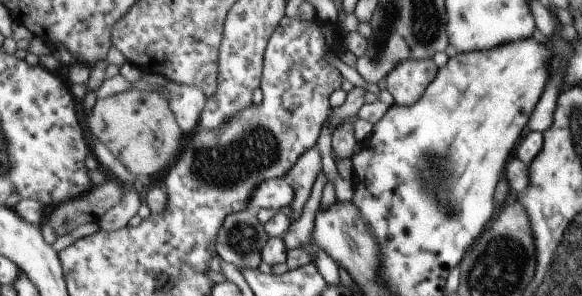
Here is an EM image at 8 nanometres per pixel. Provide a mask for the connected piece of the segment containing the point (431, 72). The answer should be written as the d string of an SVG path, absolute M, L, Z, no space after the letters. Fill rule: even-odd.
M431 59L399 61L385 75L385 89L392 96L394 104L409 106L420 99L436 72L437 67Z

